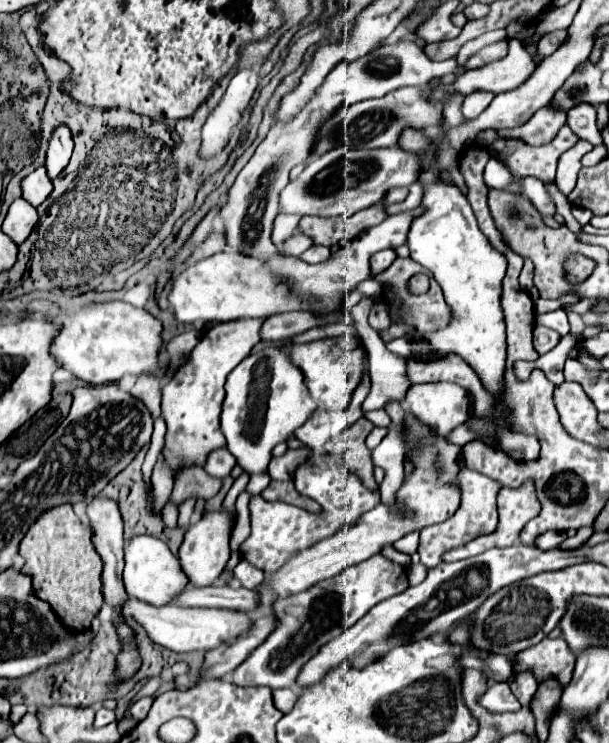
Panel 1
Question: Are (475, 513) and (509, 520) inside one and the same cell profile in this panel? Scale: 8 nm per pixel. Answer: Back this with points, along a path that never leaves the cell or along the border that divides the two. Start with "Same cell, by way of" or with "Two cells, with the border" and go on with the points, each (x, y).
Two cells, with the border (443, 562), (443, 556), (448, 551), (463, 547), (470, 541), (484, 535), (489, 535), (497, 529), (499, 521), (497, 496), (501, 488)

